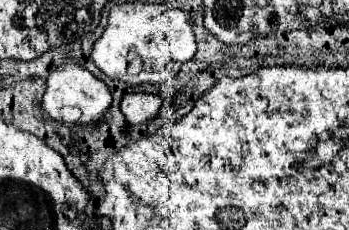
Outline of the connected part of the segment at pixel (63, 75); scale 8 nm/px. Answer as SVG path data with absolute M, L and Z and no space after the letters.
M64 64L60 68L56 68L48 78L46 78L46 94L42 100L42 108L54 118L60 120L60 108L62 106L78 106L82 110L82 118L80 124L94 124L100 122L104 110L108 110L112 104L112 94L108 90L108 86L98 80L96 76L92 76L86 68L80 68L78 64Z

